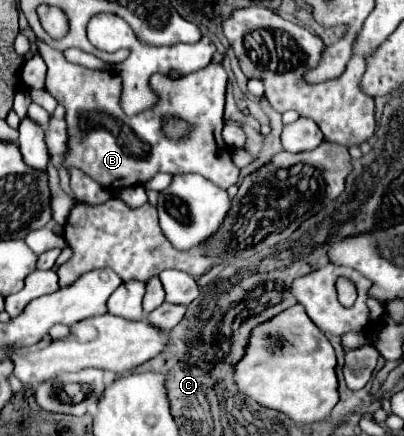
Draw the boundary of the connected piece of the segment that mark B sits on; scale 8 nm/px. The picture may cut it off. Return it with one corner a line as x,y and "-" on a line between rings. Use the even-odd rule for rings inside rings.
39,45
39,53
47,63
45,89
57,99
59,105
67,107
67,153
63,155
63,167
77,167
99,185
117,191
123,187
143,185
157,173
199,173
217,187
231,187
239,181
239,169
231,161
231,153
221,137
223,129
223,107
227,73
223,65
211,63
201,71
189,73
181,79
169,79
155,73
151,87
159,93
155,109
143,111
135,117
127,117
119,107
121,77
111,71
87,69
77,63
69,63
59,51
-
179,117
189,123
189,135
183,139
169,139
163,131
163,121

